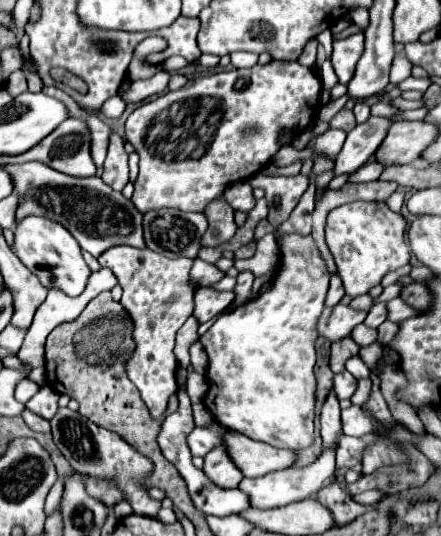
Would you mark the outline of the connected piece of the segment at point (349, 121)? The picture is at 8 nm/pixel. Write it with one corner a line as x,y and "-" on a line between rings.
341,109
341,111
329,121
329,125
335,127
335,129
345,129
345,132
349,132
357,125
357,122
352,110
347,111
347,109

